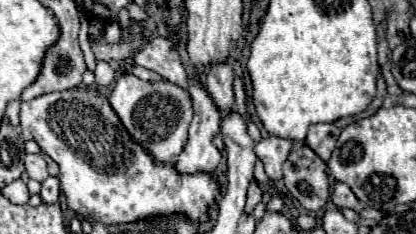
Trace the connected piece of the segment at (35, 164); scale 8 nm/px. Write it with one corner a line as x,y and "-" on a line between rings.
27,154
25,170
27,170
29,178
33,178
37,182
43,182
49,176
47,174
47,164
45,164
45,160
39,154

